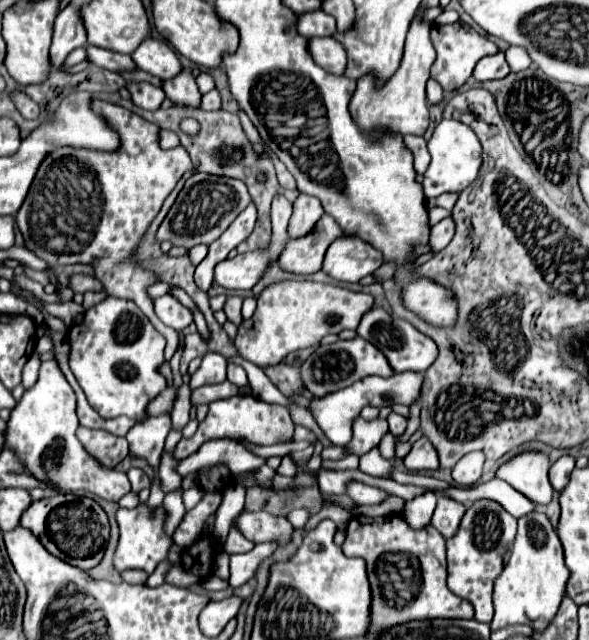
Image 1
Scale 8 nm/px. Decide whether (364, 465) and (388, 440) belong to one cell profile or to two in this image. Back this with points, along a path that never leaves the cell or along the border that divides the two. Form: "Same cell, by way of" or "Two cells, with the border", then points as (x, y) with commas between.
Two cells, with the border (379, 447), (381, 455), (385, 459), (392, 461)

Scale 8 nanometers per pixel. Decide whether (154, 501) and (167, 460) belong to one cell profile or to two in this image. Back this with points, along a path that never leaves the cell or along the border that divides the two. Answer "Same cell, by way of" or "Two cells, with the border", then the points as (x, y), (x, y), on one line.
Two cells, with the border (157, 475), (160, 477), (162, 491), (164, 491), (166, 495)

